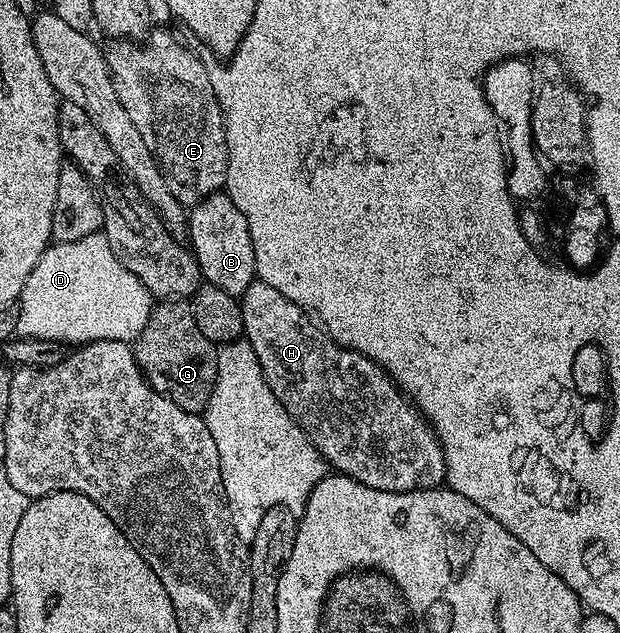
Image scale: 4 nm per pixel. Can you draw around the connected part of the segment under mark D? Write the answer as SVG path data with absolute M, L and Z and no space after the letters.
M92 232L78 242L53 243L38 258L20 292L16 331L21 337L53 340L63 346L93 344L96 340L132 342L142 334L153 307L152 293L126 270L104 232Z

